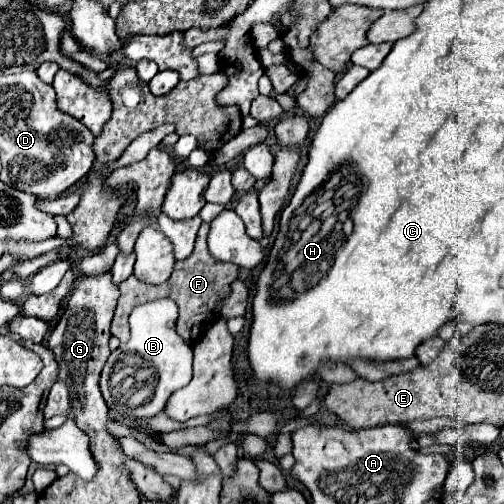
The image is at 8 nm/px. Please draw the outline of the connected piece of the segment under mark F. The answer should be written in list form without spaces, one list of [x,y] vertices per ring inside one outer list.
[[[201,224],[199,228],[199,234],[197,234],[197,242],[195,242],[195,250],[189,258],[181,260],[181,262],[175,262],[175,270],[173,270],[173,276],[163,282],[163,284],[145,284],[145,282],[139,282],[135,280],[135,276],[127,278],[123,284],[121,284],[121,296],[119,296],[119,302],[117,302],[117,310],[115,310],[115,316],[113,316],[113,324],[111,324],[111,334],[117,336],[121,342],[127,342],[129,340],[129,324],[127,324],[127,318],[129,318],[129,312],[139,306],[139,304],[145,304],[149,300],[155,300],[155,298],[171,298],[177,302],[179,306],[179,320],[177,320],[177,332],[193,344],[193,328],[195,326],[207,326],[208,322],[212,322],[215,318],[219,317],[219,300],[229,292],[229,284],[237,278],[239,274],[239,266],[233,266],[233,262],[221,262],[221,260],[215,260],[209,250],[207,250],[207,230],[209,230],[209,224]]]

